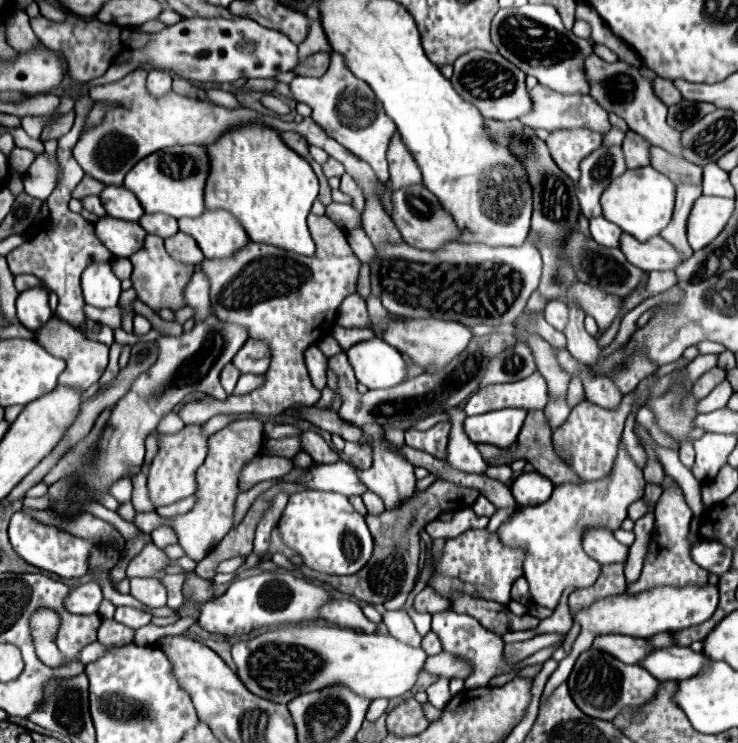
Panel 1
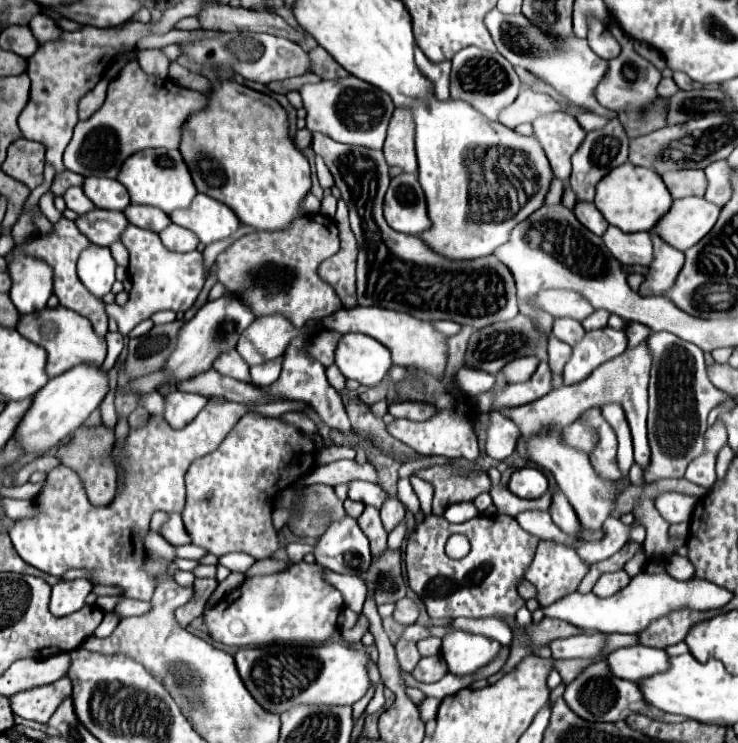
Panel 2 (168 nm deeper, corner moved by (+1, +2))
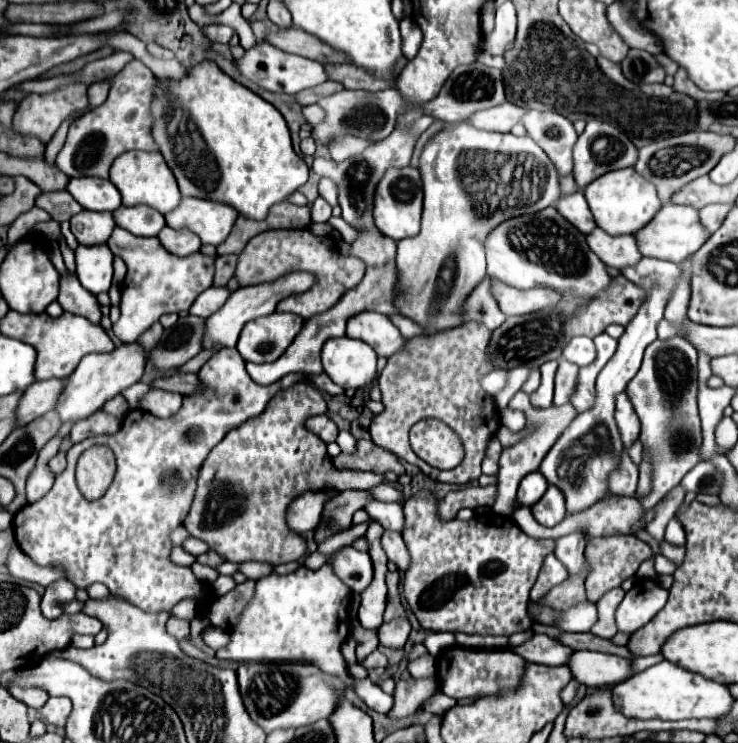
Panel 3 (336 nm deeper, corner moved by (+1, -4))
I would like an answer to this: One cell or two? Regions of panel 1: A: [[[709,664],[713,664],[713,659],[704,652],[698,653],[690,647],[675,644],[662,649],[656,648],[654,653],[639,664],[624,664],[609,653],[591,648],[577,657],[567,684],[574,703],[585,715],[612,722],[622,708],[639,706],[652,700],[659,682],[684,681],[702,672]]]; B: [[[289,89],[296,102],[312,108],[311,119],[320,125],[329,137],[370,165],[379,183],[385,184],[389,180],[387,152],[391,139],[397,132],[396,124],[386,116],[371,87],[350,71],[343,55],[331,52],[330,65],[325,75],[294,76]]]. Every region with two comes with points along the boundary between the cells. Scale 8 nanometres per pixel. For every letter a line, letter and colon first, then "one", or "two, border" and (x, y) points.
A: two, border (638, 664), (649, 672), (659, 681)
B: one

